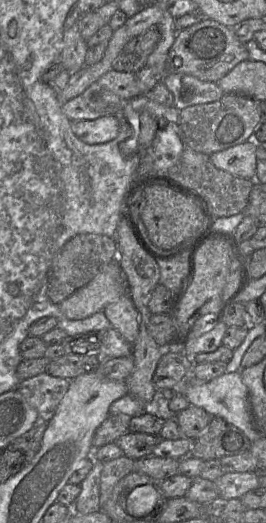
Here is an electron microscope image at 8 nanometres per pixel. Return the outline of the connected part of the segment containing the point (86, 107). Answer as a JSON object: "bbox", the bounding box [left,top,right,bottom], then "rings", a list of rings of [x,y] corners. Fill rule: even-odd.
{"bbox":[62,81,124,121],"rings":[[[96,81],[80,95],[63,103],[62,111],[71,121],[92,120],[108,115],[118,115],[124,102]]]}

